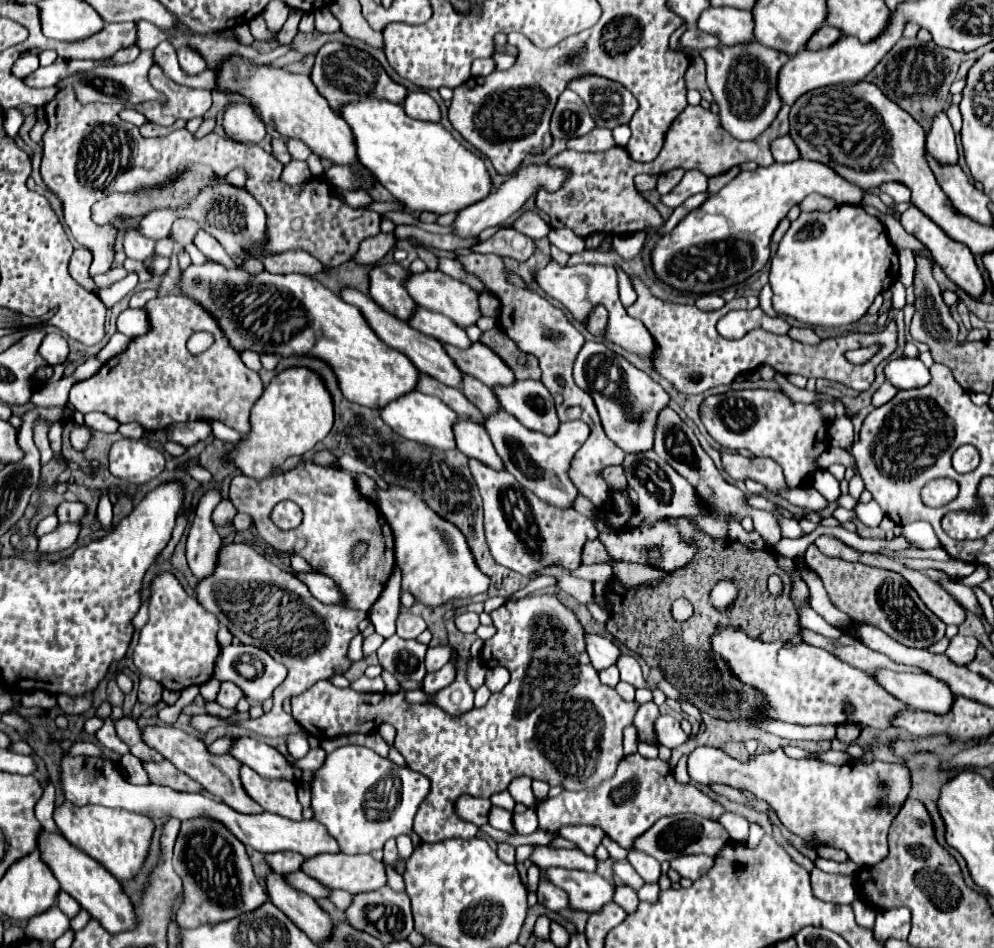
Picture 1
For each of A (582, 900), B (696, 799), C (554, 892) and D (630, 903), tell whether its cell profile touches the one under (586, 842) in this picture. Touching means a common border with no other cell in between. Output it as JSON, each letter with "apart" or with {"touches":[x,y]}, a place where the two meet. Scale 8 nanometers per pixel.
{"A":"apart","B":{"touches":[583,824]},"C":"apart","D":"apart"}

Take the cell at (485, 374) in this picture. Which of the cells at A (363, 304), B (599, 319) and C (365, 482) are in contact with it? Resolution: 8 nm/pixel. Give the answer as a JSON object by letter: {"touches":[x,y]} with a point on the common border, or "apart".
{"A":{"touches":[452,359]},"B":"apart","C":"apart"}

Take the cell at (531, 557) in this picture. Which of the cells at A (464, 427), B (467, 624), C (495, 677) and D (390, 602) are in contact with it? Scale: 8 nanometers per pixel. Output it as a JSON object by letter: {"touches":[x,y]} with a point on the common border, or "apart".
{"A":{"touches":[485,465]},"B":"apart","C":"apart","D":"apart"}

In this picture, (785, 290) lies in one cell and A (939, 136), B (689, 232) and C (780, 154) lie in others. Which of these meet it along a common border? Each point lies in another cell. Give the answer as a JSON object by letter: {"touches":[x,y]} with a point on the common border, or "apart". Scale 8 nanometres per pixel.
{"A":"apart","B":{"touches":[849,203]},"C":"apart"}

